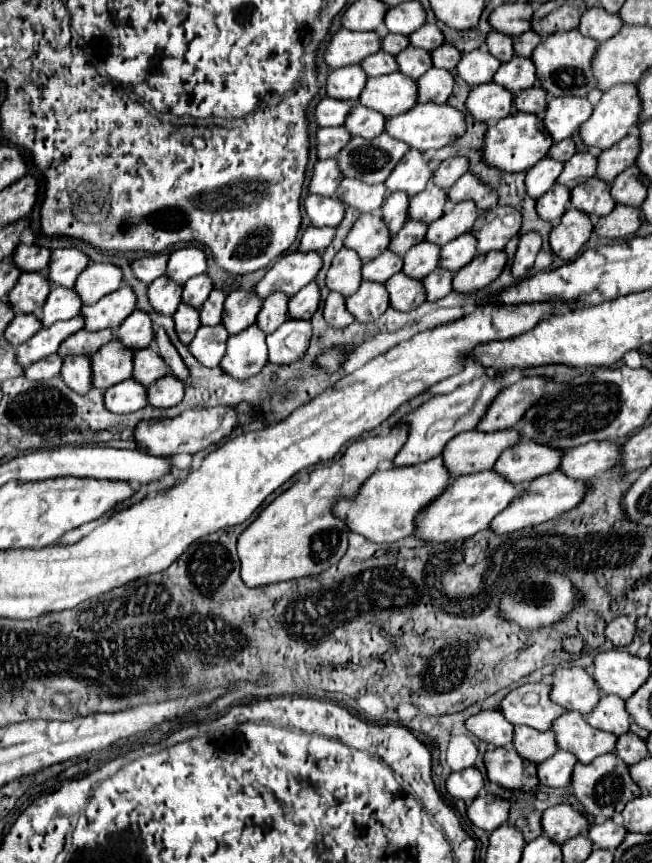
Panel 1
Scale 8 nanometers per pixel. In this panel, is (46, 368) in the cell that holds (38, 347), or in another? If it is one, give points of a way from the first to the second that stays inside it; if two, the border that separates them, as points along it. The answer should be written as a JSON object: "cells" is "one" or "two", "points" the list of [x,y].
{"cells":"two","points":[[24,368],[31,365],[31,363],[36,363],[37,361],[40,361],[41,359],[48,357],[49,355],[53,355],[53,353],[57,353]]}

